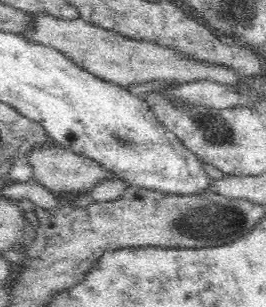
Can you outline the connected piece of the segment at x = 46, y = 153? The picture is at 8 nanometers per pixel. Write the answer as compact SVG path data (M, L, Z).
M53 140L44 146L37 146L29 152L28 164L33 167L31 178L35 179L41 186L47 188L55 194L65 194L67 192L89 193L93 188L103 182L103 180L113 180L115 175L109 173L103 166L95 160L78 155Z

